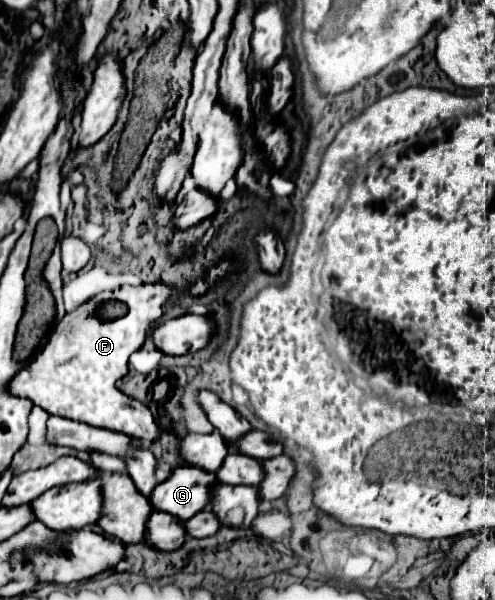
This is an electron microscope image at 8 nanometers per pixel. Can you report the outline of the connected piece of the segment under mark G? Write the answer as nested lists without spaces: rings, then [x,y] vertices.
[[[189,466],[173,468],[169,478],[155,486],[147,498],[153,510],[167,512],[177,520],[189,520],[209,504],[209,488],[217,484],[215,474]]]

